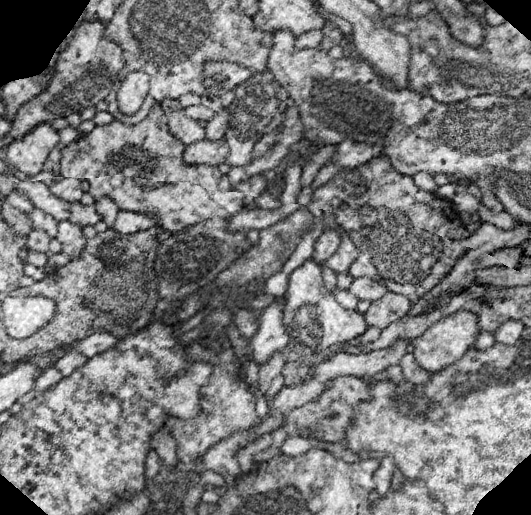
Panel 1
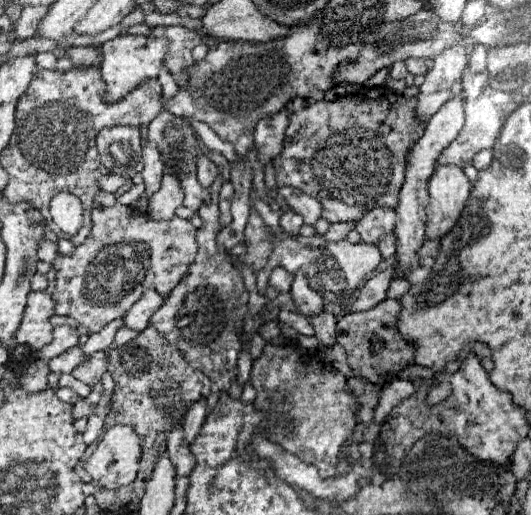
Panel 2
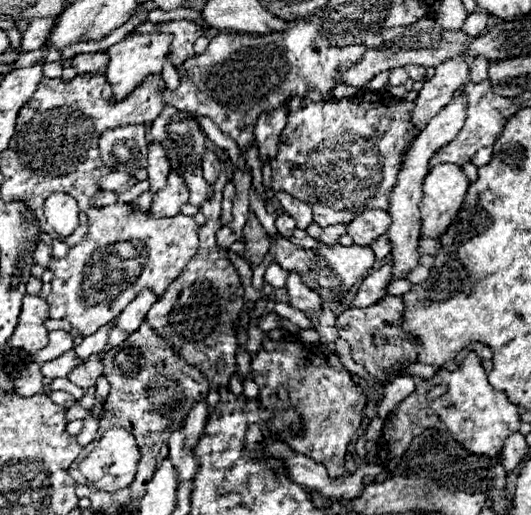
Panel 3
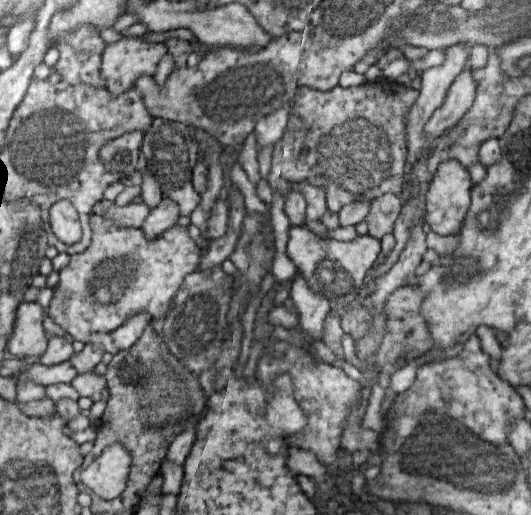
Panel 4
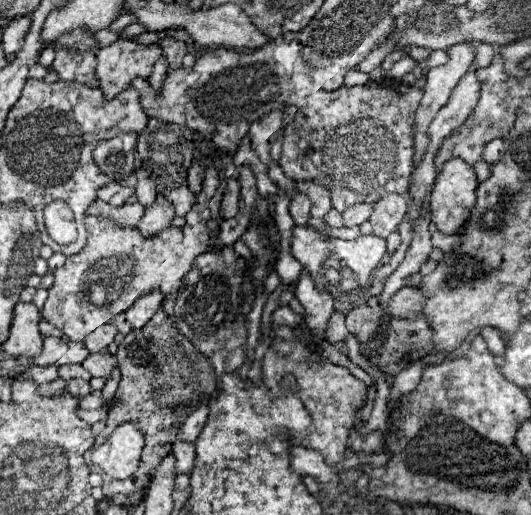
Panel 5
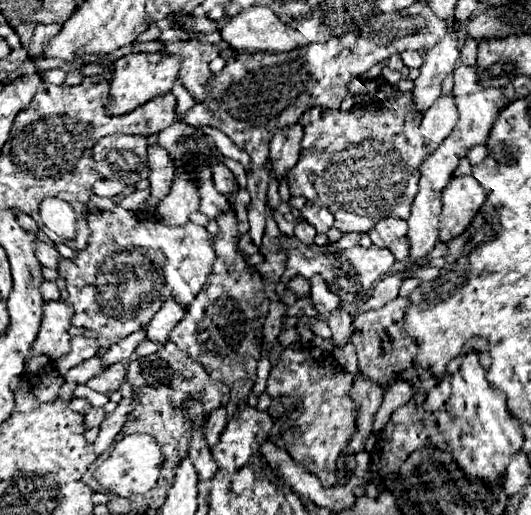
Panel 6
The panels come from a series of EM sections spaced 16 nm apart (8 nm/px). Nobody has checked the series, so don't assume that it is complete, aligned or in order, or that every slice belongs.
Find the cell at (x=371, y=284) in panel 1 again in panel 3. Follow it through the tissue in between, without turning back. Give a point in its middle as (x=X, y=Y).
(x=331, y=236)

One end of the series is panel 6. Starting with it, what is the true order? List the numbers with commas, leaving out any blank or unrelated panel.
6, 2, 3, 5, 4, 1

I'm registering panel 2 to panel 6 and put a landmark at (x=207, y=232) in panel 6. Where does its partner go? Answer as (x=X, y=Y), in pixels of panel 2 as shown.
(x=190, y=225)

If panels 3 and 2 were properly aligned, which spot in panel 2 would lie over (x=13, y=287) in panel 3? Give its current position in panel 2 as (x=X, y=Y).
(x=18, y=284)

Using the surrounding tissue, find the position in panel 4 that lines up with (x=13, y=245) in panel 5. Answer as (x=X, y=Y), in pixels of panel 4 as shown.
(x=18, y=245)

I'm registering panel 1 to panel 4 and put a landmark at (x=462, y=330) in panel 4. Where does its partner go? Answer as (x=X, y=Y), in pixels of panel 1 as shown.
(x=371, y=449)

